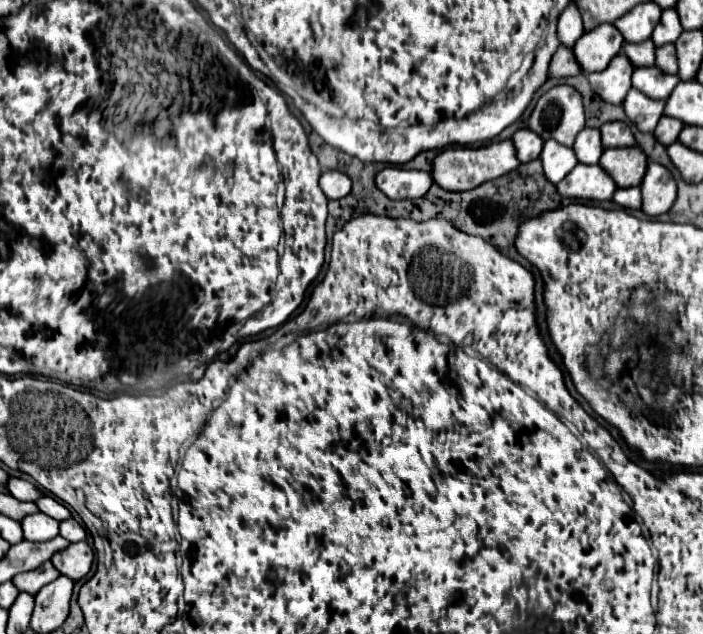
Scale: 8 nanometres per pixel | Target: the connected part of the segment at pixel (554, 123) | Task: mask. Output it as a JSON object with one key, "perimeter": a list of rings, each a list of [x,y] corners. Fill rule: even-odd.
{"perimeter":[[[556,86],[542,94],[528,118],[528,128],[540,134],[542,140],[556,140],[564,146],[572,146],[576,134],[584,128],[584,108],[580,94],[570,86]]]}

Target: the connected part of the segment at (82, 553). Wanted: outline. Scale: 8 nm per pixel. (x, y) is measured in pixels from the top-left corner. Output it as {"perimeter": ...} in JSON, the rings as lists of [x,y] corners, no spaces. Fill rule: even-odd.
{"perimeter":[[[86,542],[70,544],[66,550],[60,550],[58,554],[52,556],[54,568],[60,574],[72,578],[74,582],[84,578],[90,572],[92,560],[94,560],[94,552],[92,552],[92,548]]]}

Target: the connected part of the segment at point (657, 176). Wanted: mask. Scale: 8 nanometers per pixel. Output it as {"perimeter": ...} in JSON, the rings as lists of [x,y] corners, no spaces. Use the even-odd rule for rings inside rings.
{"perimeter":[[[648,162],[640,190],[642,190],[642,212],[648,216],[660,216],[668,212],[676,200],[676,182],[672,174],[658,162]]]}

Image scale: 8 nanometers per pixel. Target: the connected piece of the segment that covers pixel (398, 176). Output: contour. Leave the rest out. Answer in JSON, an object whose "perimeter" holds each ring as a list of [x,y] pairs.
{"perimeter":[[[388,166],[376,174],[376,186],[392,200],[414,200],[430,190],[432,178],[428,172],[422,170]]]}

